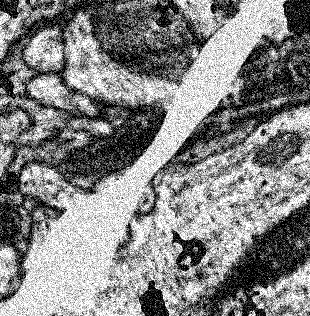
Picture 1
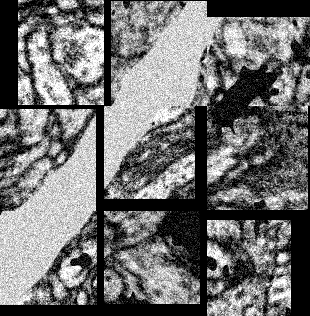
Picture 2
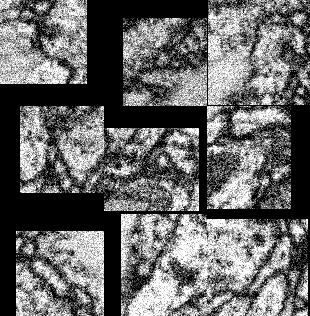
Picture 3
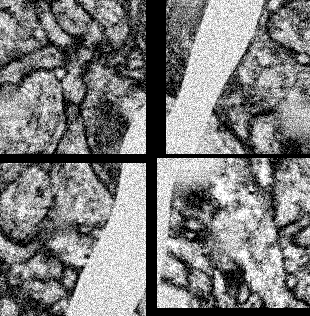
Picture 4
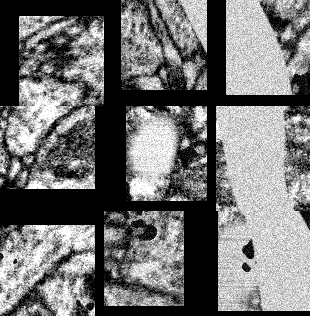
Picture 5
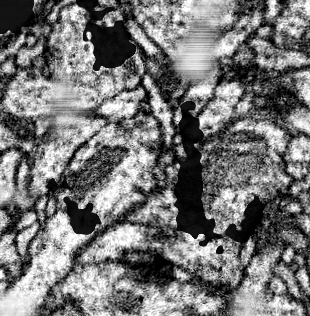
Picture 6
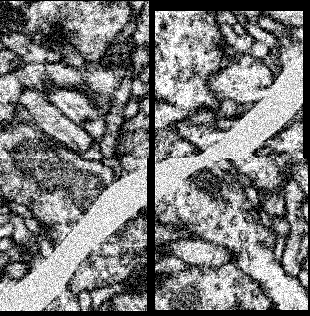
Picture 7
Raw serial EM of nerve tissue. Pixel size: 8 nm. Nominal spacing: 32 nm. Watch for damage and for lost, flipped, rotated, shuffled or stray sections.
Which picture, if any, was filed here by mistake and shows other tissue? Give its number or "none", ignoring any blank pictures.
1

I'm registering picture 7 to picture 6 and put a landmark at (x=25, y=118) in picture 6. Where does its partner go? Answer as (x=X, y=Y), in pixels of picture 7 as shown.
(x=246, y=101)

